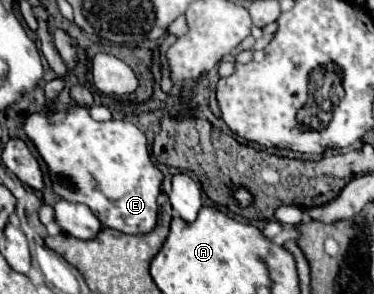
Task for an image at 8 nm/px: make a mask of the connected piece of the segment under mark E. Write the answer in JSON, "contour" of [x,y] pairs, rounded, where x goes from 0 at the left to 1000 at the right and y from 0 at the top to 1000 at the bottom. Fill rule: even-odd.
{"contour":[[[195,361],[174,381],[88,381],[61,395],[61,442],[78,476],[94,490],[104,531],[120,544],[136,639],[152,667],[179,687],[227,694],[286,776],[334,789],[334,796],[393,796],[414,776],[420,755],[420,667],[430,653],[436,585],[409,551],[398,483],[388,456],[350,415],[286,408],[259,415],[238,395],[233,367]]]}

